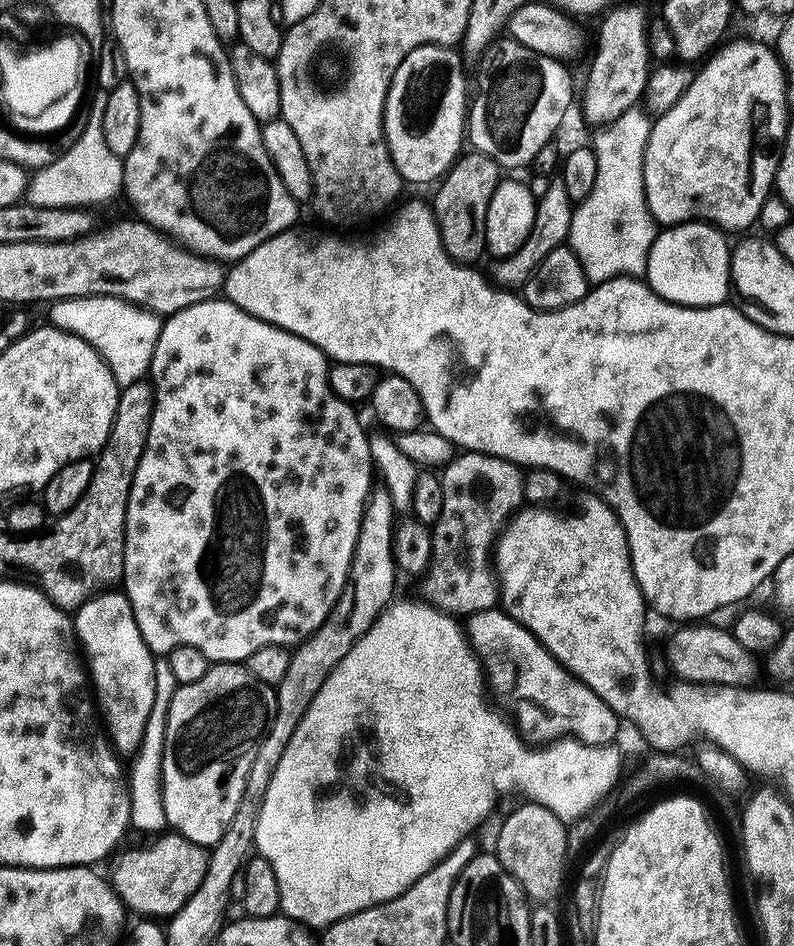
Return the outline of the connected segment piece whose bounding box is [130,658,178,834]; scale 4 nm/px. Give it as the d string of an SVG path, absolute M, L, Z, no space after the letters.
M157 659L156 669L154 670L154 706L150 706L150 718L146 718L146 730L142 734L142 742L134 756L136 761L132 764L132 780L130 776L130 795L132 797L130 824L133 829L137 828L140 832L160 834L166 828L164 799L160 797L160 775L162 774L162 754L164 753L164 743L166 742L168 711L177 687L168 659Z

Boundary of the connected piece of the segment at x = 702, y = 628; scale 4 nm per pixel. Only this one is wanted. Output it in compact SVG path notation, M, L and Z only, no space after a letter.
M696 622L691 626L680 626L668 640L668 664L677 672L681 681L696 684L751 685L756 676L757 657L745 650L732 637L727 627L715 628L712 622Z

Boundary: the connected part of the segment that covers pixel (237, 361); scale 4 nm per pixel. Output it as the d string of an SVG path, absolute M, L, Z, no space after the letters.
M213 298L203 300L189 308L182 308L173 316L163 321L160 329L160 337L156 343L156 349L152 355L152 367L150 369L150 383L154 389L152 402L152 421L150 422L150 434L146 442L146 450L138 462L138 470L134 474L134 482L130 486L130 498L126 506L126 530L124 531L124 575L122 577L122 591L128 597L134 618L138 622L138 630L146 642L146 646L154 654L167 654L176 648L193 648L201 652L209 662L244 662L250 654L254 654L263 648L277 646L299 646L308 637L315 635L316 631L326 622L328 616L334 610L336 603L340 601L340 595L347 589L348 574L352 571L352 555L354 546L358 542L360 523L364 517L364 505L368 503L370 493L373 491L372 476L374 480L374 465L372 463L372 451L368 445L369 433L364 433L360 420L351 403L342 400L332 393L328 384L329 357L325 356L321 348L316 348L310 342L306 342L301 336L292 332L286 332L283 328L275 328L265 320L257 316L251 316L244 312L227 298Z

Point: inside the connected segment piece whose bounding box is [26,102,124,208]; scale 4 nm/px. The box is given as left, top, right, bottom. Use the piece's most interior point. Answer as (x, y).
(88, 172)

